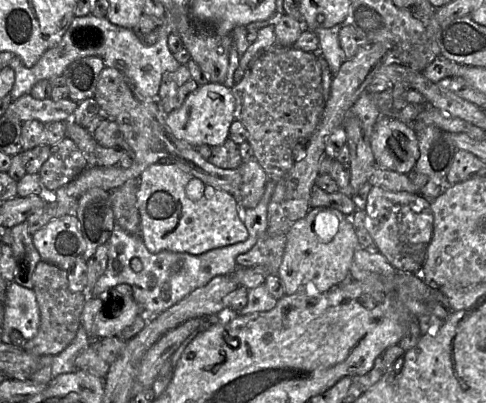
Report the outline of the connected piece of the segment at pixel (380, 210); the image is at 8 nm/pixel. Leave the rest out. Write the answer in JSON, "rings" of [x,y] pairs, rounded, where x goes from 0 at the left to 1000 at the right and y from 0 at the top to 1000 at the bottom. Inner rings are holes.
{"rings":[[[767,462],[753,511],[755,563],[778,623],[817,670],[866,677],[891,583],[893,538],[885,501],[864,481],[807,476]]]}

